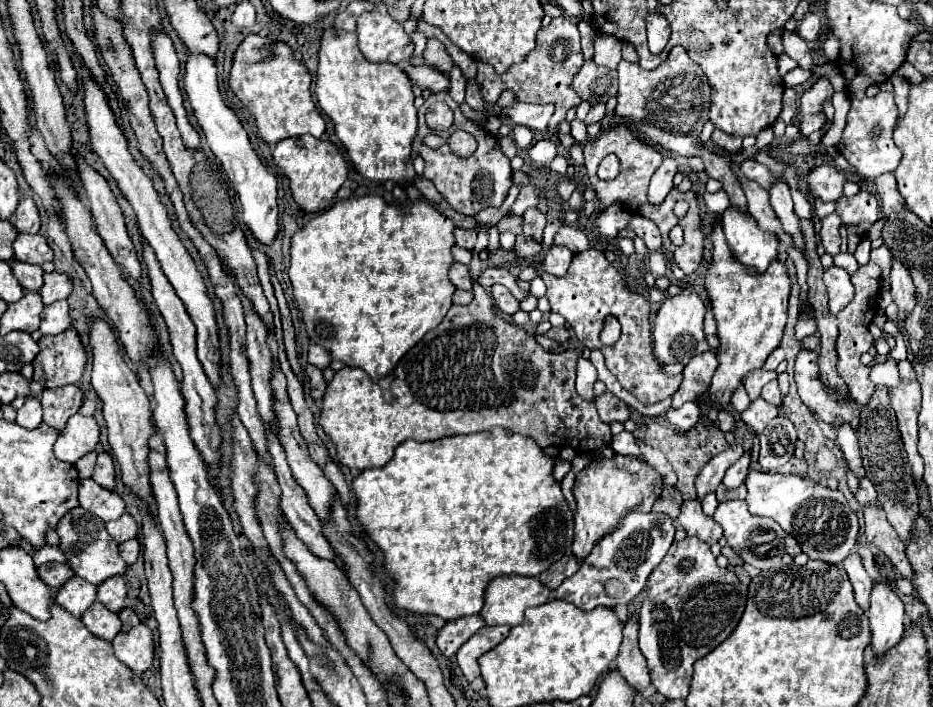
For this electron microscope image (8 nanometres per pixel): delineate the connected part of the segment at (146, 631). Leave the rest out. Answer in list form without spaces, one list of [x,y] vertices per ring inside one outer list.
[[[141,623],[127,633],[119,633],[113,639],[113,649],[119,661],[123,661],[135,675],[141,675],[153,665],[153,631]]]

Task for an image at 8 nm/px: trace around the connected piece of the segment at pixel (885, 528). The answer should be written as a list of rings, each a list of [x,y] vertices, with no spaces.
[[[877,501],[871,505],[863,505],[863,515],[865,515],[865,537],[867,537],[867,541],[891,559],[891,563],[895,565],[895,569],[901,577],[911,581],[913,569],[907,561],[905,545],[901,543],[901,539],[897,537],[893,527],[889,527],[889,521],[885,519],[883,507]]]

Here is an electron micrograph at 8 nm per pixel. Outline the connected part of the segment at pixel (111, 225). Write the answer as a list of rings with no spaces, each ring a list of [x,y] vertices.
[[[77,155],[77,167],[79,167],[79,175],[81,175],[81,189],[83,189],[83,195],[85,195],[87,203],[89,203],[87,207],[89,207],[89,211],[91,211],[95,223],[97,223],[97,233],[99,233],[99,237],[103,239],[103,243],[105,243],[107,251],[111,253],[111,257],[115,259],[115,263],[121,265],[121,267],[125,269],[125,273],[127,273],[135,283],[139,283],[139,281],[141,281],[141,263],[139,263],[139,257],[137,257],[137,253],[135,253],[135,247],[133,247],[133,243],[131,243],[131,237],[127,235],[125,221],[123,221],[123,213],[121,213],[121,209],[119,209],[119,205],[117,205],[117,201],[115,201],[115,195],[113,195],[111,189],[109,189],[109,183],[107,183],[95,169],[91,169],[91,167],[85,163],[85,159],[79,157],[79,155]]]

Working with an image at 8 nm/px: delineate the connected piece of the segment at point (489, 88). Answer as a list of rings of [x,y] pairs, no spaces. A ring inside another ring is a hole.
[[[557,17],[551,21],[549,27],[543,27],[537,33],[537,47],[527,55],[523,63],[513,65],[507,73],[499,75],[491,65],[485,65],[485,79],[481,87],[481,95],[487,103],[497,103],[499,95],[503,91],[513,91],[517,101],[523,103],[555,103],[555,113],[551,117],[551,131],[557,131],[559,121],[565,119],[569,107],[581,103],[579,95],[573,91],[571,81],[577,75],[577,71],[583,65],[581,55],[581,43],[579,43],[579,31],[577,21],[567,17]]]

